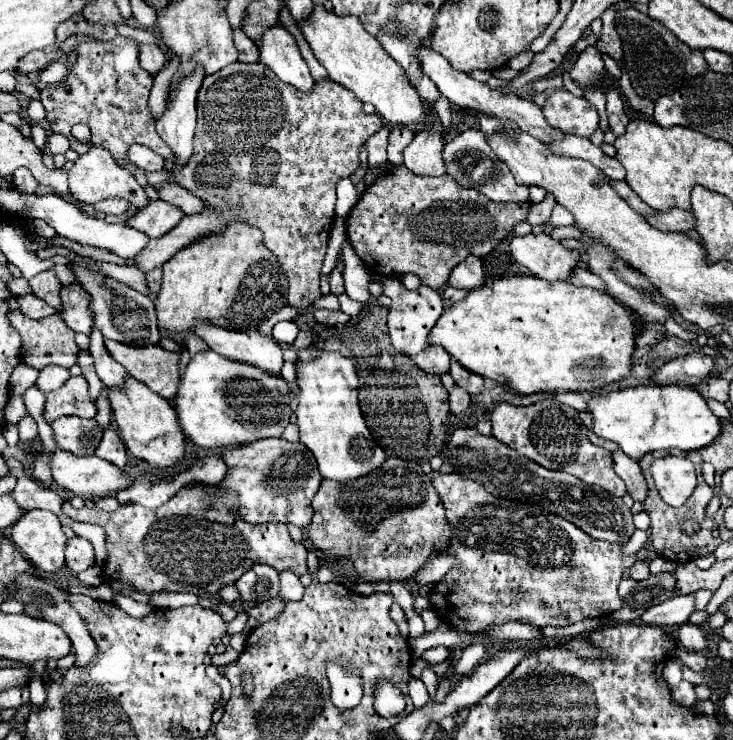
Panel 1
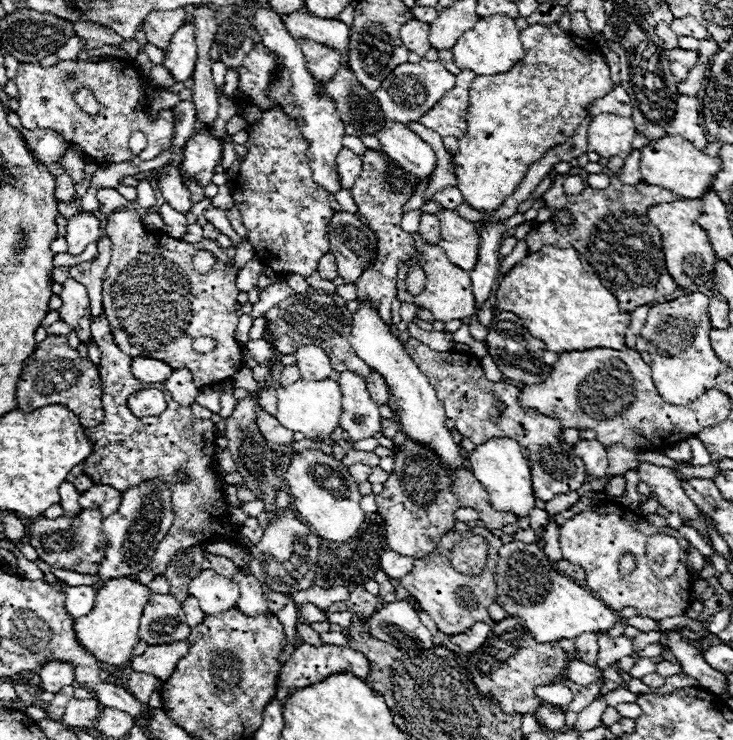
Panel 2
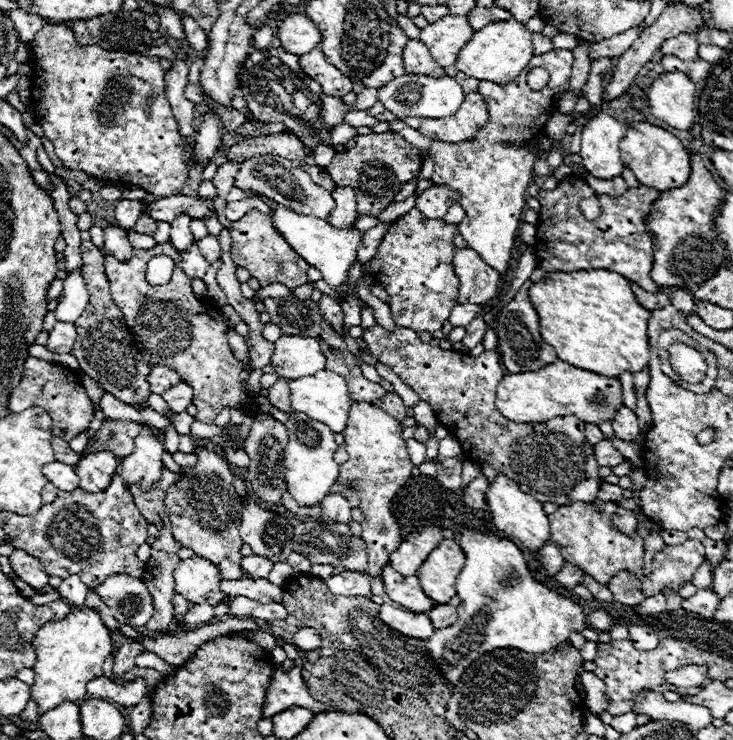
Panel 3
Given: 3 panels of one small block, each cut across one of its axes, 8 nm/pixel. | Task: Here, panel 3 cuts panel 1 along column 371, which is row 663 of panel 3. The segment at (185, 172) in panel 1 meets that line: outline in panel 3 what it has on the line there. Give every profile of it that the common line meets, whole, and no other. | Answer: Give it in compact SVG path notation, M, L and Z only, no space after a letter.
M128 640L128 642L118 646L116 658L114 658L114 668L112 668L112 672L116 676L114 684L126 684L128 682L128 680L124 680L124 674L130 672L132 668L136 668L134 660L142 652L146 652L146 648L140 642L136 642L136 640Z

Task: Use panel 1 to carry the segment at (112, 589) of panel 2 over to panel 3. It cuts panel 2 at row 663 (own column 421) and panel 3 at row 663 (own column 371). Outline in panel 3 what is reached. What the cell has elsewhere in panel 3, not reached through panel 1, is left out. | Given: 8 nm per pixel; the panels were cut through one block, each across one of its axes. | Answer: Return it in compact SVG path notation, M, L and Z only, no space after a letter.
M90 608L74 610L64 620L46 624L46 628L40 628L40 632L34 636L32 646L36 650L36 664L32 666L34 684L30 688L30 698L40 706L40 714L62 704L64 700L84 700L86 682L104 674L102 664L114 650L110 630L104 626L100 614Z

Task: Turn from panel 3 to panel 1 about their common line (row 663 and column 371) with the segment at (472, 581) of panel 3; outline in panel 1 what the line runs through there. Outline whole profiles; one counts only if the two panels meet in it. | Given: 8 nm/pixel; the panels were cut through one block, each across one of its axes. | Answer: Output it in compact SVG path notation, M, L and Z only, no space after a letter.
M316 350L314 362L298 364L296 372L300 388L300 402L296 408L300 442L314 454L320 476L324 480L348 484L380 468L386 460L386 452L376 444L364 422L358 404L358 376L354 362L340 352Z

